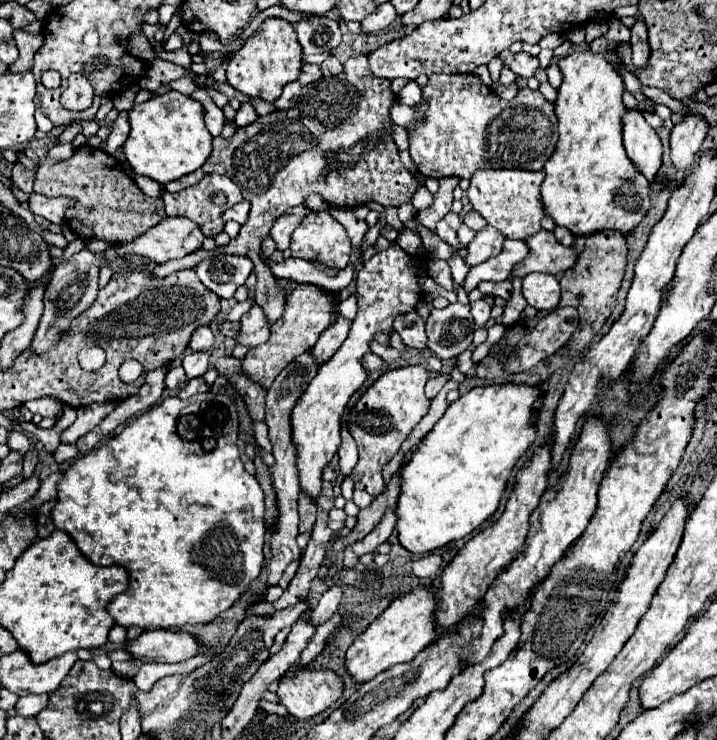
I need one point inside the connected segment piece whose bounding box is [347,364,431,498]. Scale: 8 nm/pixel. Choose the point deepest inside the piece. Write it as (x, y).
(393, 405)

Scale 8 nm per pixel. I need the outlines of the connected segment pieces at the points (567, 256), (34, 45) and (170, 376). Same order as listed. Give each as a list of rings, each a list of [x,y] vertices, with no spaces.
[[[539,230],[537,234],[525,238],[525,242],[529,246],[529,254],[525,260],[513,266],[511,278],[523,278],[531,272],[545,272],[545,274],[565,272],[577,260],[575,250],[555,242],[553,232]]]
[[[15,30],[15,42],[17,42],[17,50],[19,50],[19,58],[9,66],[11,74],[17,72],[27,72],[33,60],[33,54],[43,46],[43,34],[27,34],[27,32],[19,32]]]
[[[175,364],[175,366],[167,372],[165,386],[167,386],[171,392],[175,392],[175,390],[179,390],[181,386],[185,386],[185,382],[187,382],[187,376],[185,376],[183,366],[181,366],[181,364]]]

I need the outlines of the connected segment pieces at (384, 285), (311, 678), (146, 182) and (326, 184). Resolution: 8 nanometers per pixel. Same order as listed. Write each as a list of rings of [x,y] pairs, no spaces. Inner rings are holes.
[[[397,244],[377,252],[369,258],[363,268],[357,272],[357,318],[349,330],[347,340],[343,342],[341,350],[325,362],[317,376],[309,382],[307,390],[297,400],[297,406],[291,410],[291,440],[297,452],[297,470],[299,470],[299,486],[305,496],[317,500],[321,492],[321,476],[323,470],[329,466],[331,458],[337,454],[341,436],[339,436],[339,418],[351,398],[351,394],[363,386],[367,374],[361,366],[361,356],[369,352],[369,342],[377,330],[391,334],[393,332],[393,318],[397,314],[405,314],[415,308],[417,300],[421,298],[421,286],[417,270],[409,264],[411,256],[405,254]]]
[[[297,670],[293,676],[281,676],[277,698],[291,716],[309,720],[327,710],[343,694],[343,680],[333,670]]]
[[[135,176],[135,184],[141,188],[141,192],[145,194],[145,196],[151,196],[151,198],[161,198],[163,196],[163,188],[161,188],[161,184],[159,182],[153,182],[153,180],[149,180],[149,178],[137,178]]]
[[[357,56],[345,62],[345,72],[339,76],[321,78],[303,86],[295,108],[261,116],[257,122],[239,128],[229,142],[213,138],[213,152],[201,170],[205,174],[225,174],[241,188],[243,198],[251,202],[249,222],[225,248],[213,252],[199,250],[197,254],[187,254],[185,258],[155,266],[153,272],[165,276],[181,268],[193,268],[201,258],[211,258],[219,252],[245,254],[253,260],[257,278],[255,304],[261,306],[269,324],[277,322],[283,314],[285,292],[277,286],[279,280],[275,280],[261,262],[261,242],[269,236],[273,222],[285,210],[303,204],[309,194],[321,194],[329,206],[345,208],[357,208],[365,202],[377,202],[381,206],[411,202],[417,190],[417,180],[401,164],[397,146],[389,138],[391,126],[387,102],[395,102],[391,80],[375,76],[367,58]]]

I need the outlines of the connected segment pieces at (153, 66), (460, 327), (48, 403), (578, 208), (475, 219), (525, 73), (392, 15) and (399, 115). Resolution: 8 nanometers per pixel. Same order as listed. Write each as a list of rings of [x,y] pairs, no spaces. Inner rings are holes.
[[[155,58],[153,62],[149,62],[147,66],[147,78],[139,78],[139,88],[143,90],[157,90],[159,86],[171,82],[171,80],[177,80],[177,78],[183,78],[187,76],[187,72],[177,66],[177,64],[171,64],[171,62],[165,62],[161,58]]]
[[[459,302],[443,310],[433,308],[425,320],[427,348],[441,360],[449,360],[465,352],[473,342],[473,316],[469,306]]]
[[[41,398],[41,400],[37,400],[37,402],[27,402],[27,404],[25,404],[25,408],[27,408],[27,410],[31,410],[33,414],[51,416],[51,418],[53,418],[53,414],[57,412],[57,410],[53,408],[53,398]]]
[[[591,50],[583,54],[573,52],[571,56],[559,60],[559,68],[563,72],[563,84],[559,86],[557,100],[553,102],[555,116],[559,120],[559,142],[555,152],[543,166],[543,214],[553,218],[557,226],[567,228],[573,236],[589,236],[601,230],[619,230],[623,236],[629,236],[651,208],[651,200],[649,180],[639,172],[637,166],[633,166],[623,148],[621,114],[625,114],[627,110],[621,102],[621,94],[625,92],[623,78],[615,70],[615,66],[605,60],[603,54],[593,54]]]
[[[471,210],[471,212],[467,212],[465,216],[463,216],[463,222],[469,226],[469,228],[473,228],[475,232],[479,232],[481,228],[485,228],[487,226],[487,222],[475,212],[475,210]]]
[[[503,50],[501,52],[501,60],[503,64],[513,70],[517,76],[523,76],[523,78],[531,78],[535,74],[535,70],[539,68],[539,62],[537,58],[529,56],[527,52],[519,52],[519,54],[513,54],[511,50]]]
[[[389,2],[385,4],[379,4],[377,10],[373,14],[369,14],[367,18],[361,20],[361,30],[365,34],[373,34],[373,32],[379,32],[383,28],[387,28],[393,20],[397,18],[397,12],[393,10],[393,6]]]
[[[395,102],[390,108],[390,115],[396,124],[405,127],[414,117],[414,110],[411,106]]]

